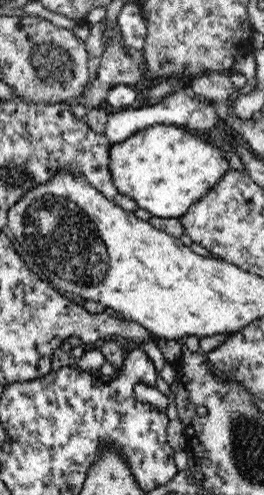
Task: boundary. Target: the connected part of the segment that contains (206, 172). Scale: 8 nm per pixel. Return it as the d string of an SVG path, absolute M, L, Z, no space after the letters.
M157 124L133 133L127 140L112 144L109 150L109 174L119 192L133 199L138 208L148 210L153 216L177 218L183 216L197 200L201 200L201 196L209 192L209 188L213 188L213 184L217 184L221 176L230 170L225 150L224 145L216 145L206 137L197 137L192 130Z

